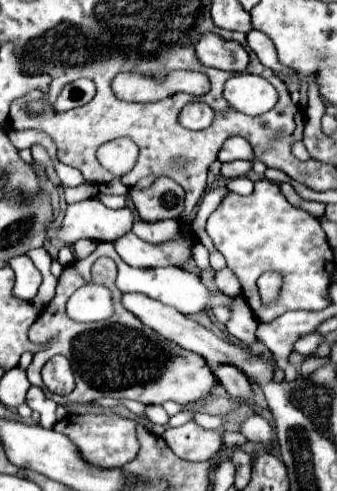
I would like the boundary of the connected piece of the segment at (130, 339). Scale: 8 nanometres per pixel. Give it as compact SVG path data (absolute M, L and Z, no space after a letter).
M65 267L63 275L59 277L59 283L57 283L57 295L51 299L51 303L43 309L43 313L31 325L29 339L33 343L47 343L47 349L35 353L31 365L27 367L27 379L29 379L31 385L45 387L39 373L41 373L41 365L47 359L51 359L53 355L69 355L69 361L71 361L73 371L75 371L75 381L77 381L75 389L69 393L69 401L79 401L79 403L91 403L91 401L101 399L101 397L135 399L135 401L141 401L144 405L161 405L165 401L191 403L191 401L203 399L217 385L217 379L215 379L215 375L211 375L211 369L207 367L203 357L199 357L197 353L191 353L187 349L181 349L179 345L159 337L159 333L155 333L153 329L145 327L133 313L129 313L121 305L121 295L117 293L117 287L115 287L115 293L113 293L115 313L113 313L111 319L107 319L103 323L75 323L75 321L71 321L65 313L65 303L83 285L85 285L83 277L79 277L79 273L73 267Z

